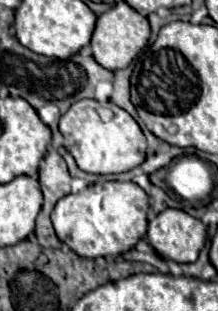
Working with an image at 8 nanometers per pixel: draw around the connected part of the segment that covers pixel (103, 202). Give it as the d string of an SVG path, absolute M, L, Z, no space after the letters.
M107 178L98 182L92 179L90 186L72 194L56 203L52 223L58 239L80 257L96 259L104 255L122 255L146 235L146 213L150 205L148 195L136 183L108 181Z

